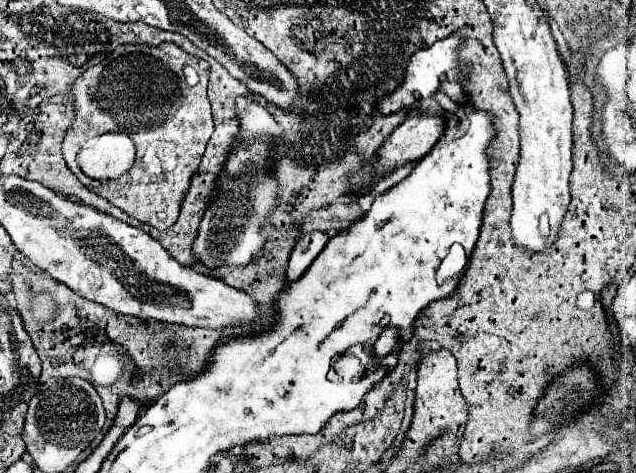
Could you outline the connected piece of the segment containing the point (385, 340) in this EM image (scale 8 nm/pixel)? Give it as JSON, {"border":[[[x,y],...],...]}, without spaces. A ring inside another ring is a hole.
{"border":[[[386,327],[386,329],[380,333],[378,341],[374,343],[374,355],[376,355],[376,357],[386,357],[386,355],[396,347],[398,337],[400,337],[398,329],[394,329],[394,327]]]}

